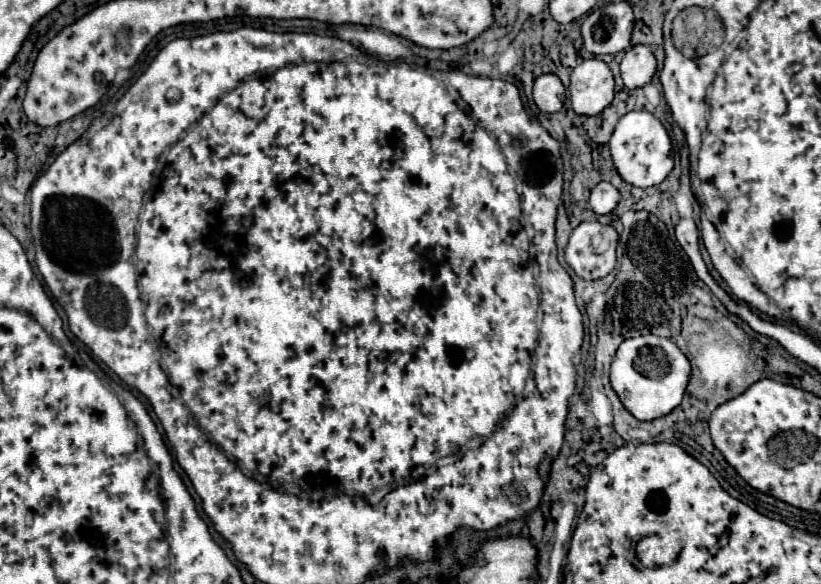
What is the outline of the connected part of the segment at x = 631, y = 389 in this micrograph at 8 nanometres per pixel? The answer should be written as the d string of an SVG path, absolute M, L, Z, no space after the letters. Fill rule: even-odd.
M660 336L628 338L618 346L610 368L610 382L624 408L638 420L654 420L680 406L690 380L690 362L680 348Z

